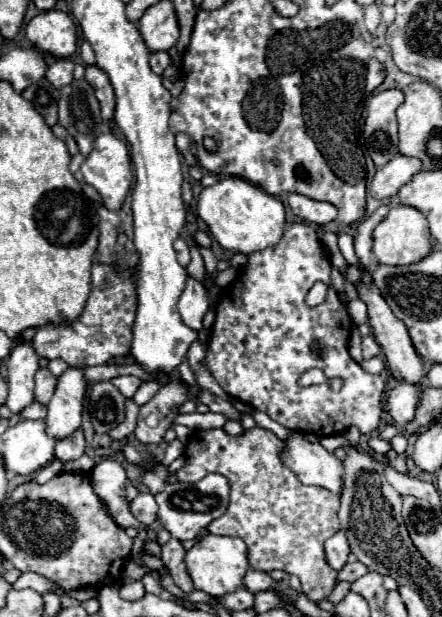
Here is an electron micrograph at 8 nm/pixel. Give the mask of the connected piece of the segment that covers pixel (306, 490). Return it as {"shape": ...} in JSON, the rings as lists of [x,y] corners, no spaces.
{"shape":[[[252,427],[240,435],[228,435],[224,429],[192,431],[184,451],[186,465],[176,473],[180,481],[192,483],[208,473],[228,477],[232,497],[228,511],[208,525],[212,535],[240,537],[248,545],[250,567],[272,573],[274,569],[298,575],[302,591],[310,601],[322,601],[336,585],[336,571],[324,557],[324,541],[338,529],[340,495],[324,487],[310,487],[282,465],[278,453],[282,441],[268,429]]]}

